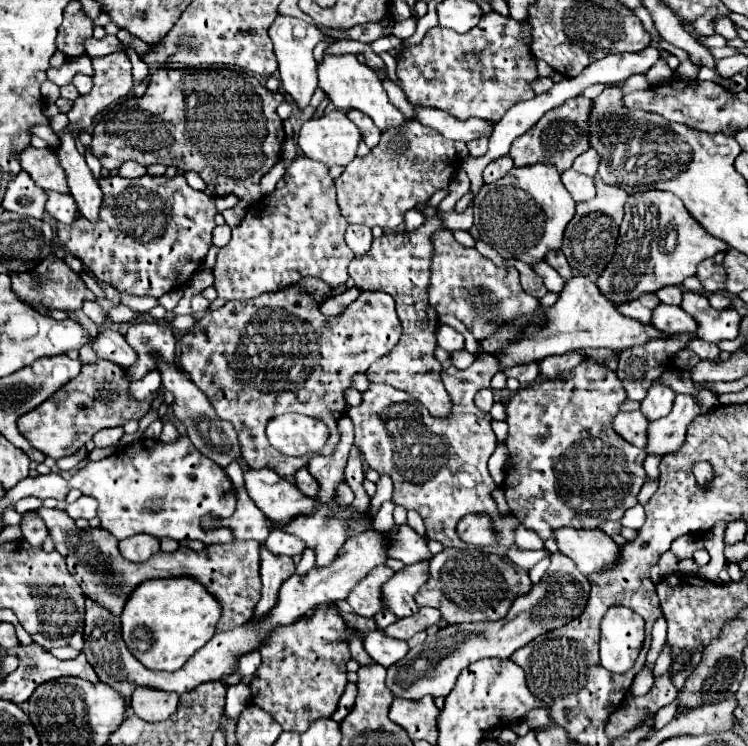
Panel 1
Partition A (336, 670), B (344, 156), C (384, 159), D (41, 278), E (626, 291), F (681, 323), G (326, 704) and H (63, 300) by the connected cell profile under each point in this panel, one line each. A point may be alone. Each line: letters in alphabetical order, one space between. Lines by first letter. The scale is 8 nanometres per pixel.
A G
B
C
D H
E
F

